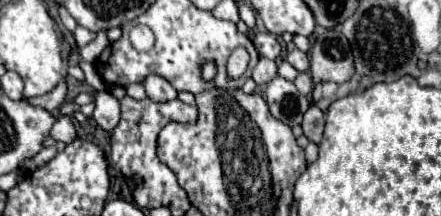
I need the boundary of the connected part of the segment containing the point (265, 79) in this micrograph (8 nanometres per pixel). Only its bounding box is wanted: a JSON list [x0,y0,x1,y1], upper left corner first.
[252,58,278,84]

